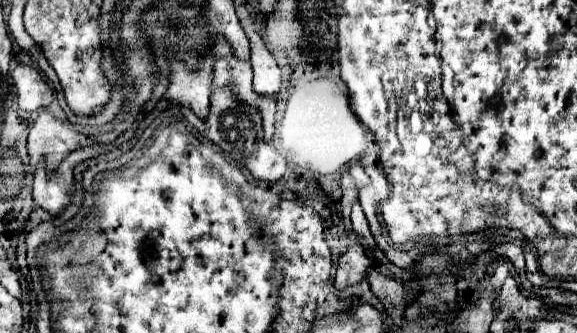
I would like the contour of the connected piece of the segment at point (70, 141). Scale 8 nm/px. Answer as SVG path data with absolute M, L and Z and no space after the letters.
M40 110L34 124L30 126L28 136L28 154L30 154L30 168L36 168L44 162L48 172L54 168L74 150L82 146L90 146L92 140L86 134L76 132L68 122L60 122L46 110Z

